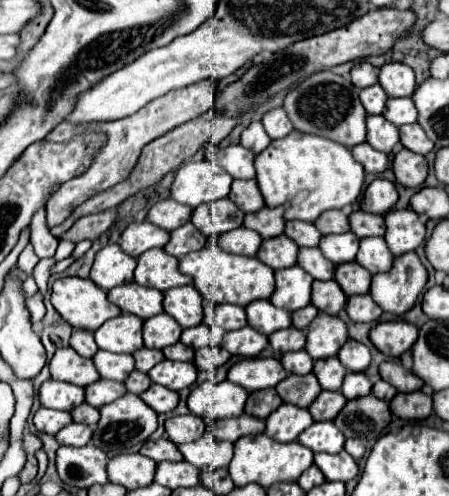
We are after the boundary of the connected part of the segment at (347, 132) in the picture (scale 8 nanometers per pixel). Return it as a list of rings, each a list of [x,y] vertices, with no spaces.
[[[319,71],[285,95],[283,109],[287,111],[293,127],[301,133],[327,137],[345,147],[355,147],[365,141],[365,119],[367,111],[359,101],[359,89],[345,77],[331,71]]]

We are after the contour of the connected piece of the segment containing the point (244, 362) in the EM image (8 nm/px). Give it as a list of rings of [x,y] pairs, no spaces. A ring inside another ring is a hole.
[[[241,359],[237,361],[229,373],[227,379],[235,385],[241,385],[243,389],[259,391],[259,389],[269,389],[275,387],[279,381],[287,377],[287,371],[277,359]]]

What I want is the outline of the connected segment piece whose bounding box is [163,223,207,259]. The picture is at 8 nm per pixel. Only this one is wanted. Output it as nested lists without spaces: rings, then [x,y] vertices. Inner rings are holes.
[[[185,223],[179,229],[171,231],[171,241],[163,249],[169,255],[179,259],[179,257],[183,257],[183,255],[187,255],[191,251],[203,249],[205,245],[207,245],[207,237],[199,229],[195,229],[191,223]]]

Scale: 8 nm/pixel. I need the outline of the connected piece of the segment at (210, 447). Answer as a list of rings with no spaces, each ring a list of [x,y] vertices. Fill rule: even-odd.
[[[205,433],[201,439],[193,443],[183,443],[179,447],[185,461],[189,461],[195,467],[209,467],[209,469],[221,469],[231,463],[233,457],[233,443],[219,441],[215,435]]]

